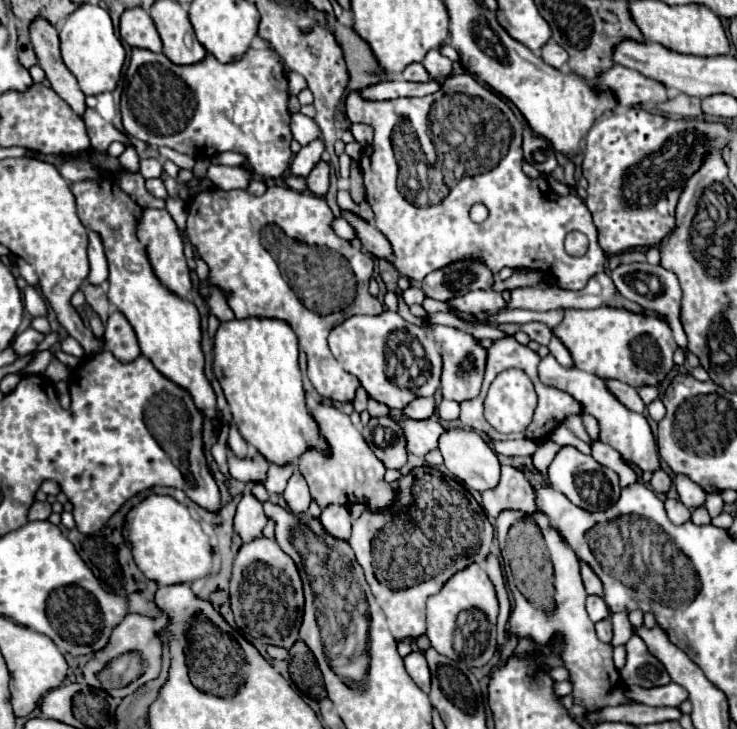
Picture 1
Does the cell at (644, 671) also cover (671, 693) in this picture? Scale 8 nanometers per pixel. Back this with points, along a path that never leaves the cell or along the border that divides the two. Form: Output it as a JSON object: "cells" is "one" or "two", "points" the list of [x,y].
{"cells":"two","points":[[627,687],[638,685],[642,686],[642,688],[655,688],[665,686],[666,684],[669,684],[671,681]]}

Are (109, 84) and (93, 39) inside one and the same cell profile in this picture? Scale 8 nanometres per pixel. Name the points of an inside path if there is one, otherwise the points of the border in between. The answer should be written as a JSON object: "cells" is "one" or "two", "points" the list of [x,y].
{"cells":"one","points":[[96,62]]}

